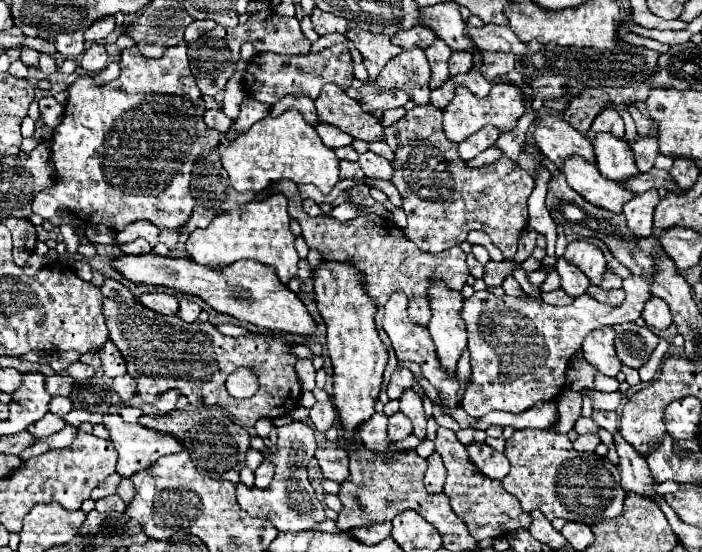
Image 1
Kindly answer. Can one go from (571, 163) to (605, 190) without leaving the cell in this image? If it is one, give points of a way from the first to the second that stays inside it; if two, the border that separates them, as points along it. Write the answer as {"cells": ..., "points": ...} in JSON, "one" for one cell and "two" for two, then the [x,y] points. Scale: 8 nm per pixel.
{"cells":"one","points":[[599,187]]}

